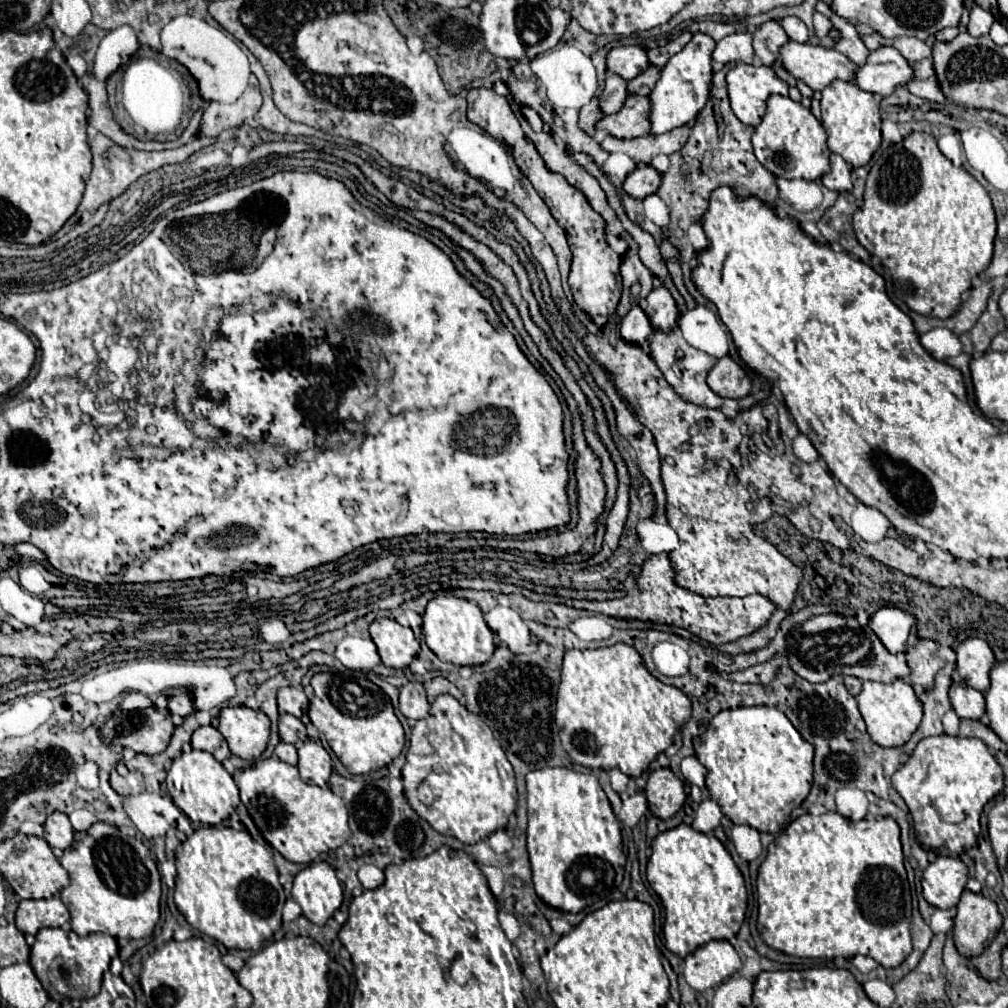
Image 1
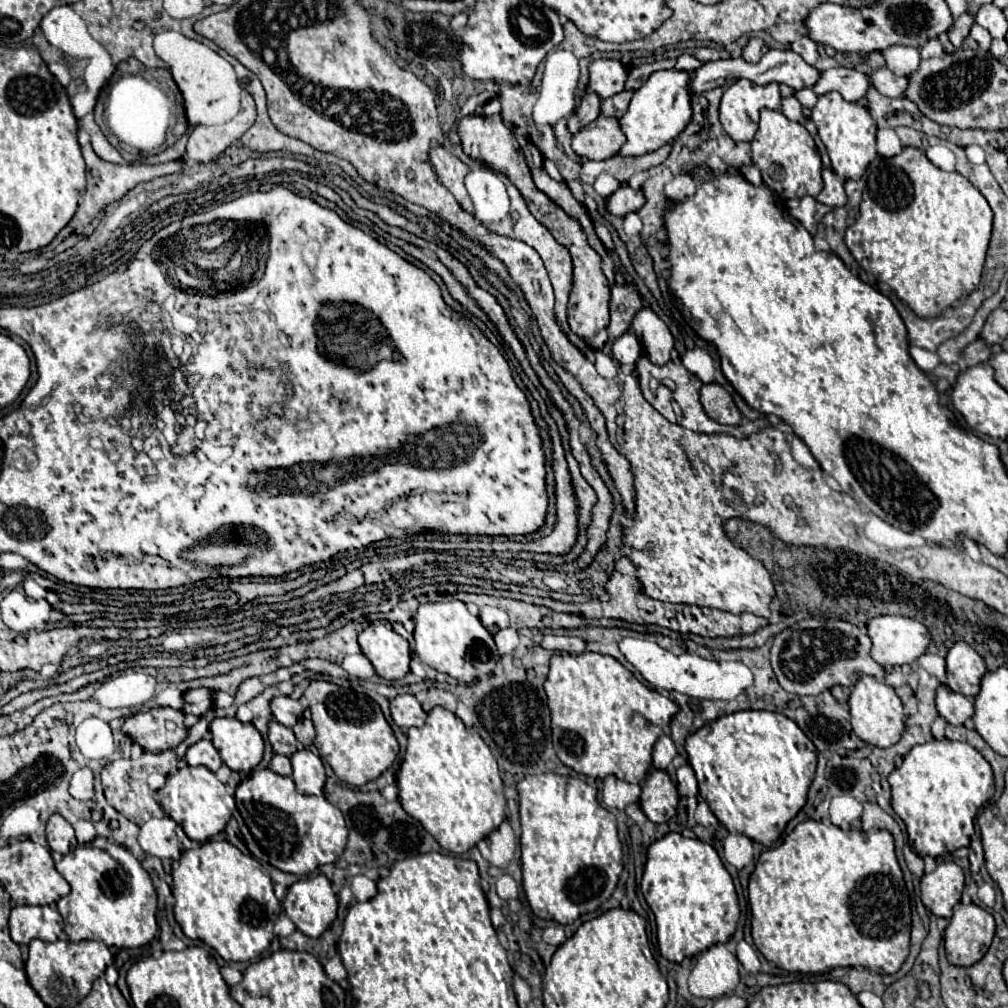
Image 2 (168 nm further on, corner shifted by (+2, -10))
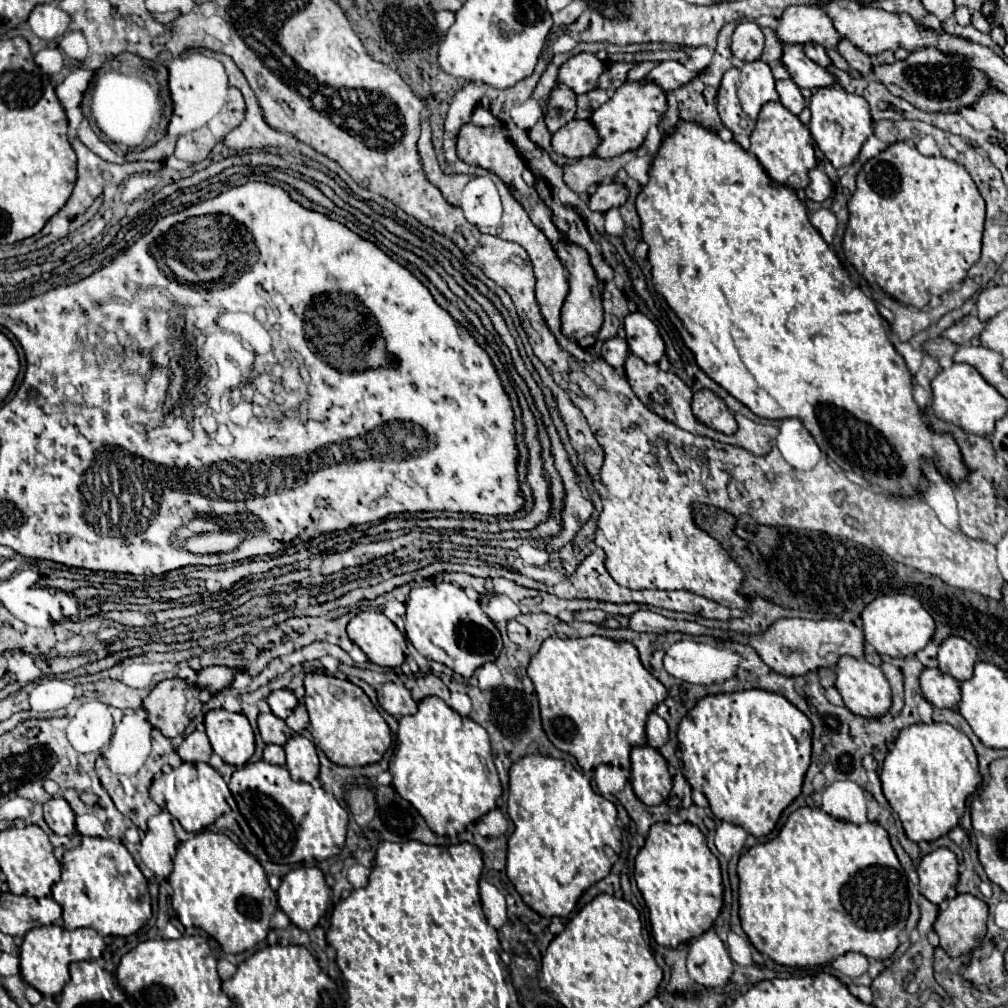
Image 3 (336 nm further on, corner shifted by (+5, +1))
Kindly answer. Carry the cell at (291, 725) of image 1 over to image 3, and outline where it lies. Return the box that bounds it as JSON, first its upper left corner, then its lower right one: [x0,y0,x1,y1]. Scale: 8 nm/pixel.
[257,712,293,746]

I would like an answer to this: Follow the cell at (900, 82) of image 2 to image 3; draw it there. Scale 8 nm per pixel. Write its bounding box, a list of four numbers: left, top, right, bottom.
[837,38,873,76]

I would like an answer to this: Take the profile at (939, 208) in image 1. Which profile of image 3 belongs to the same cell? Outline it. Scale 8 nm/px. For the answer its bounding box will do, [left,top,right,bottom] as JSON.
[843,142,985,308]

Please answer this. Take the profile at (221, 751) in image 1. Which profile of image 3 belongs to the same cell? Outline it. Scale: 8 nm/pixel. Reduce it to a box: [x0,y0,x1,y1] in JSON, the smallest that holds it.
[177,730,213,762]

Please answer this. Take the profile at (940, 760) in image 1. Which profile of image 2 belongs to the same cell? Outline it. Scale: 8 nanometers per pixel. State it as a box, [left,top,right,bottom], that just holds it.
[888,741,994,857]

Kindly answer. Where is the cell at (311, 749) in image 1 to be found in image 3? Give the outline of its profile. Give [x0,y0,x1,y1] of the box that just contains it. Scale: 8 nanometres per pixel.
[285,734,319,782]

